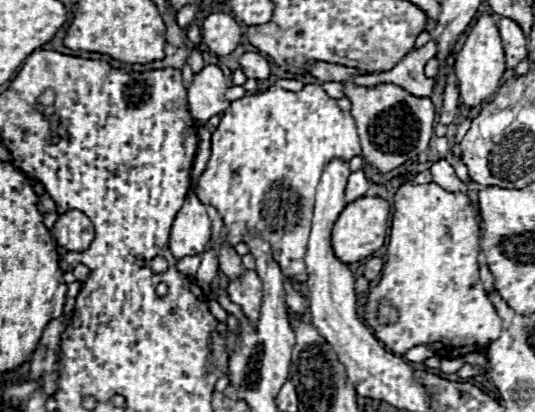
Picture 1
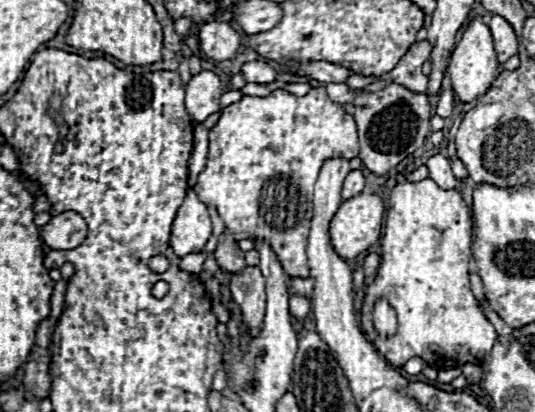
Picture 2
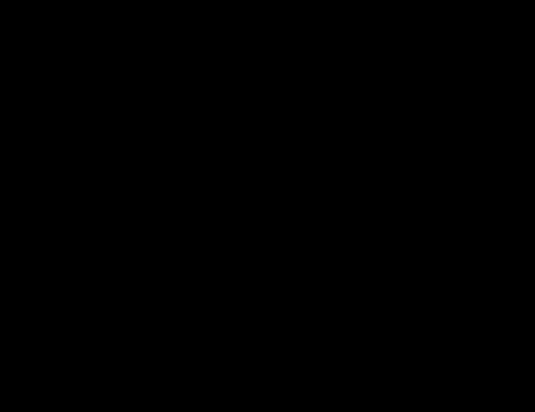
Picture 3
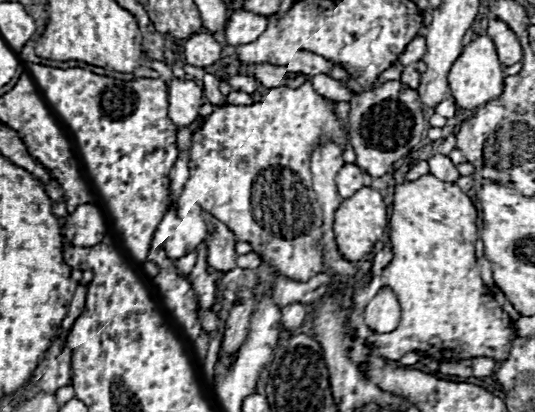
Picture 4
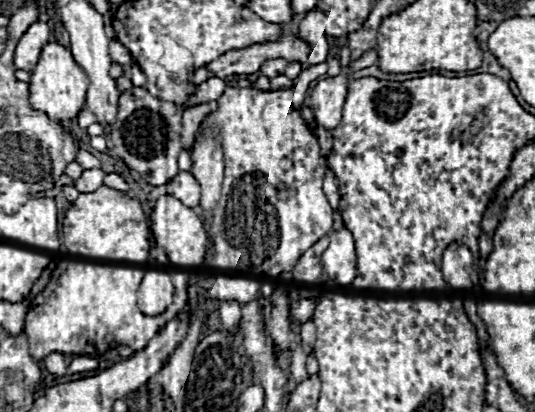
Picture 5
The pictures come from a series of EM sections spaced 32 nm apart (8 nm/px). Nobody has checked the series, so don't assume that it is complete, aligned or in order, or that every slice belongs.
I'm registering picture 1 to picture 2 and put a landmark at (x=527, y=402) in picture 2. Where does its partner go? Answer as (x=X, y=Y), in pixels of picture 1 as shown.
(x=533, y=393)

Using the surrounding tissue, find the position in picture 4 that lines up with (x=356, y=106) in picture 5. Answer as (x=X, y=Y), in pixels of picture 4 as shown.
(x=154, y=104)

